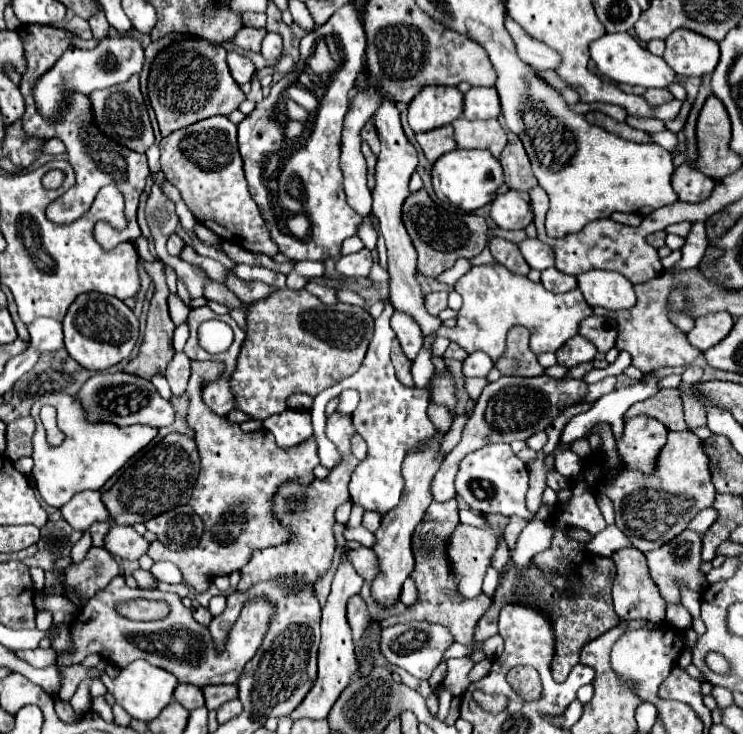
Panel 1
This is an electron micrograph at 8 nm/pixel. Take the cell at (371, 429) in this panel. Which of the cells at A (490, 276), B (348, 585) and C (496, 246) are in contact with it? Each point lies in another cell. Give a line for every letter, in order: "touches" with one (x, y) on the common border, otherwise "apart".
A: touches (419, 388)
B: apart
C: apart

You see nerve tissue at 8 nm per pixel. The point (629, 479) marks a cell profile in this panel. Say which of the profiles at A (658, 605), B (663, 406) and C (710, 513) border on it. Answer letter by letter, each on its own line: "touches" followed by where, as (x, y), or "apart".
A: touches (638, 549)
B: touches (677, 430)
C: touches (696, 515)

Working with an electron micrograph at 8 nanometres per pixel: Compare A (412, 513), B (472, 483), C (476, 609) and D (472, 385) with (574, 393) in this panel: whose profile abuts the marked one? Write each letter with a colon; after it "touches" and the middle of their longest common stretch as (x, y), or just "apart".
A: touches (433, 478)
B: touches (466, 455)
C: touches (443, 501)
D: touches (481, 392)

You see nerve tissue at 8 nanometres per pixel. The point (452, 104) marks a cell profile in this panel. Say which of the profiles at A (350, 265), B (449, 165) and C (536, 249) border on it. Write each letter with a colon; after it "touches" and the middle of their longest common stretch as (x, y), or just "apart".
A: apart
B: apart
C: apart

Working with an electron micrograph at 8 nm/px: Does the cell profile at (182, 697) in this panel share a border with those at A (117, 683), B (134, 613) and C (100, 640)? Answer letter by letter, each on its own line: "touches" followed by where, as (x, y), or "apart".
A: touches (173, 692)
B: apart
C: touches (191, 683)

